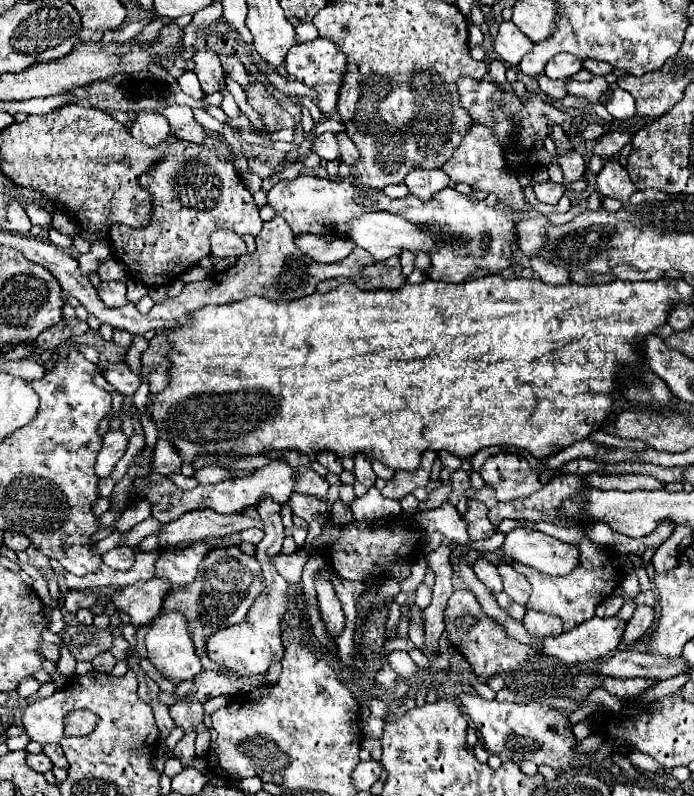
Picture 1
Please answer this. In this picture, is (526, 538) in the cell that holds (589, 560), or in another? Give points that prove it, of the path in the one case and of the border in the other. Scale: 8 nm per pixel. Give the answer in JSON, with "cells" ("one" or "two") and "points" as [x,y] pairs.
{"cells":"two","points":[[510,563],[518,562],[537,569],[546,575],[568,575],[579,565],[580,550],[575,545]]}

